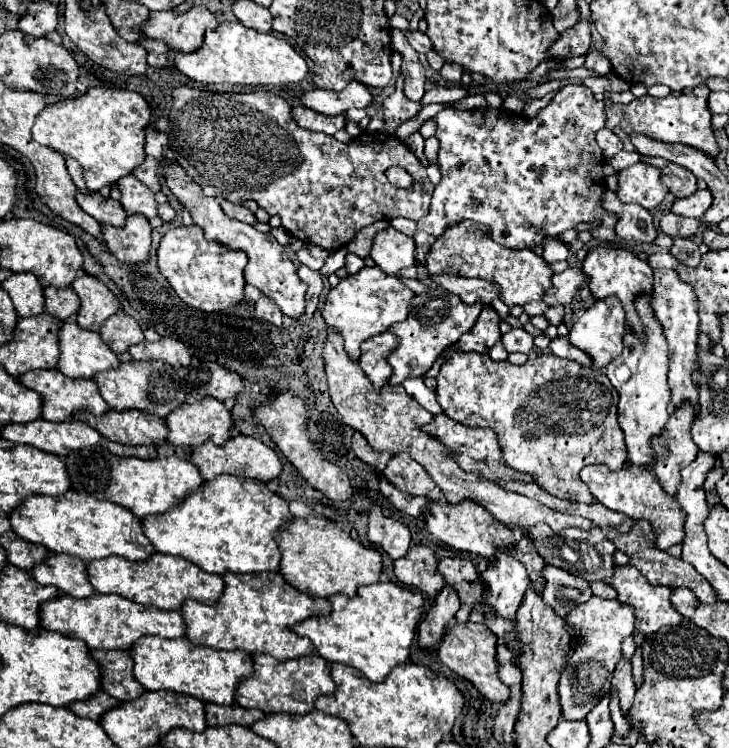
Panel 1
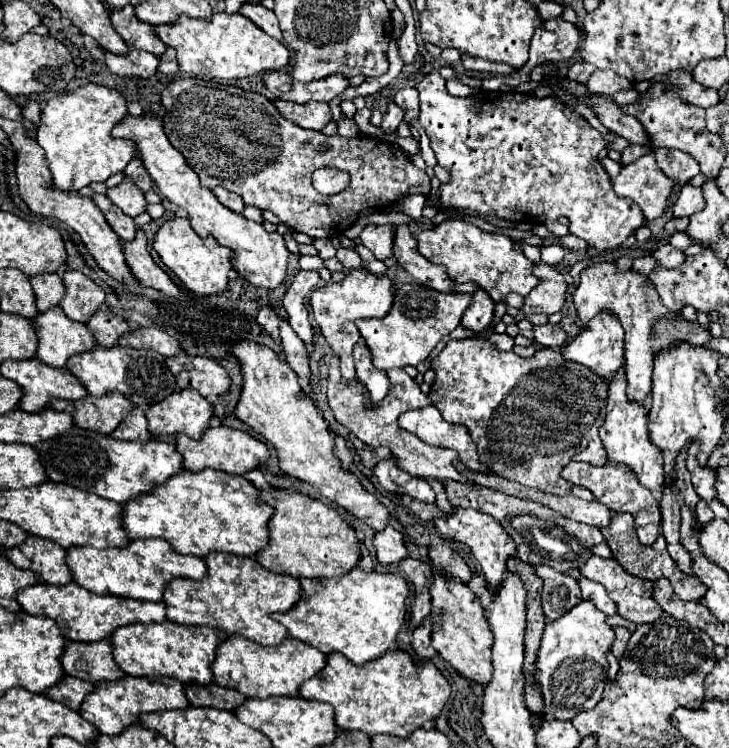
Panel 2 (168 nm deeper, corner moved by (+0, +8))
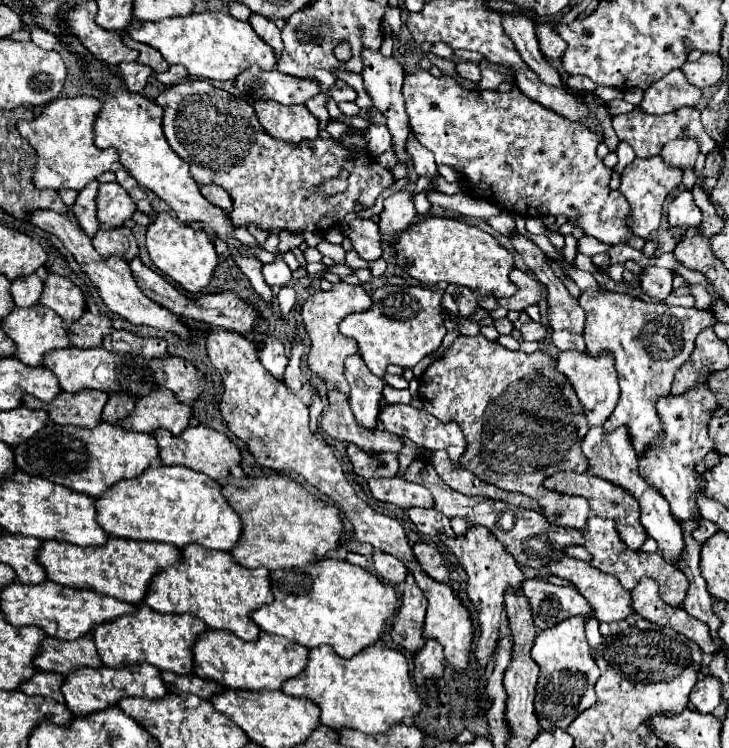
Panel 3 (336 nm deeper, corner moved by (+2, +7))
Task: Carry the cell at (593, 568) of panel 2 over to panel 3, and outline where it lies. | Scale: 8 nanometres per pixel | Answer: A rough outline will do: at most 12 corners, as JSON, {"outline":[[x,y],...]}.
{"outline":[[562,557],[546,565],[570,581],[598,621],[634,615],[630,591],[590,563]]}

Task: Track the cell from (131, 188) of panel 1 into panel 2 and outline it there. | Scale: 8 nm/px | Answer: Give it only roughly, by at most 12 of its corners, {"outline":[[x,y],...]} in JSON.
{"outline":[[130,178],[106,196],[132,218],[146,212],[146,198]]}

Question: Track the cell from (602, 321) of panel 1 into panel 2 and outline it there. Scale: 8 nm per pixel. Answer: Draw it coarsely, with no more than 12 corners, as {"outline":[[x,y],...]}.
{"outline":[[610,310],[562,348],[610,378],[624,364],[624,330]]}

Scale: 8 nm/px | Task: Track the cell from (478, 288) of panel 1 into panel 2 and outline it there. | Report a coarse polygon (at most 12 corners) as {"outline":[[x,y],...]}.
{"outline":[[396,226],[394,258],[424,286],[454,292],[446,268],[418,252],[408,226]]}

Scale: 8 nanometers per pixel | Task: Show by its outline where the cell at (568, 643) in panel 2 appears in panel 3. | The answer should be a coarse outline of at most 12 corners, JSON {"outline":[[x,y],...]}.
{"outline":[[586,617],[540,631],[534,711],[566,729],[596,703]]}

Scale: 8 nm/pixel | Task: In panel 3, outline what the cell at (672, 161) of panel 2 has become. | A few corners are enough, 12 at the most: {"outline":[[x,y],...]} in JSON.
{"outline":[[676,139],[660,157],[672,167],[694,167],[696,139]]}

